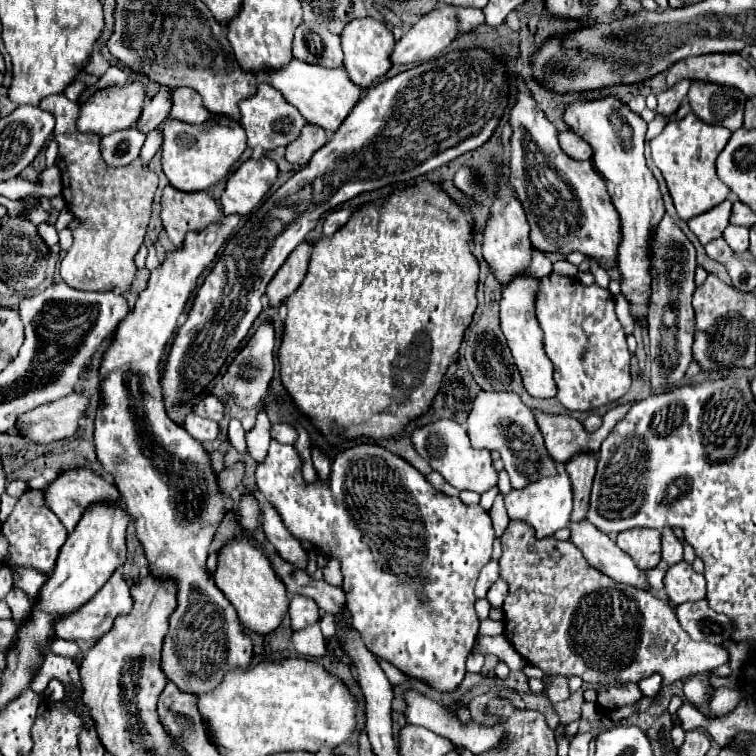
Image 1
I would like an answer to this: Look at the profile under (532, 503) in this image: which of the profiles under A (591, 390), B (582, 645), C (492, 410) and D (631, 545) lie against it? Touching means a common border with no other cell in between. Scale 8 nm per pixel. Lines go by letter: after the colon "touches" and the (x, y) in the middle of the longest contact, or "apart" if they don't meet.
A: apart
B: touches (532, 527)
C: touches (538, 478)
D: apart

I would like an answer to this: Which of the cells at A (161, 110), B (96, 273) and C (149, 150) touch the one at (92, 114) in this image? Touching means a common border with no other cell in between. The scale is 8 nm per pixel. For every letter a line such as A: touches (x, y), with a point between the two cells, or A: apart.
A: touches (140, 112)
B: touches (84, 131)
C: apart

